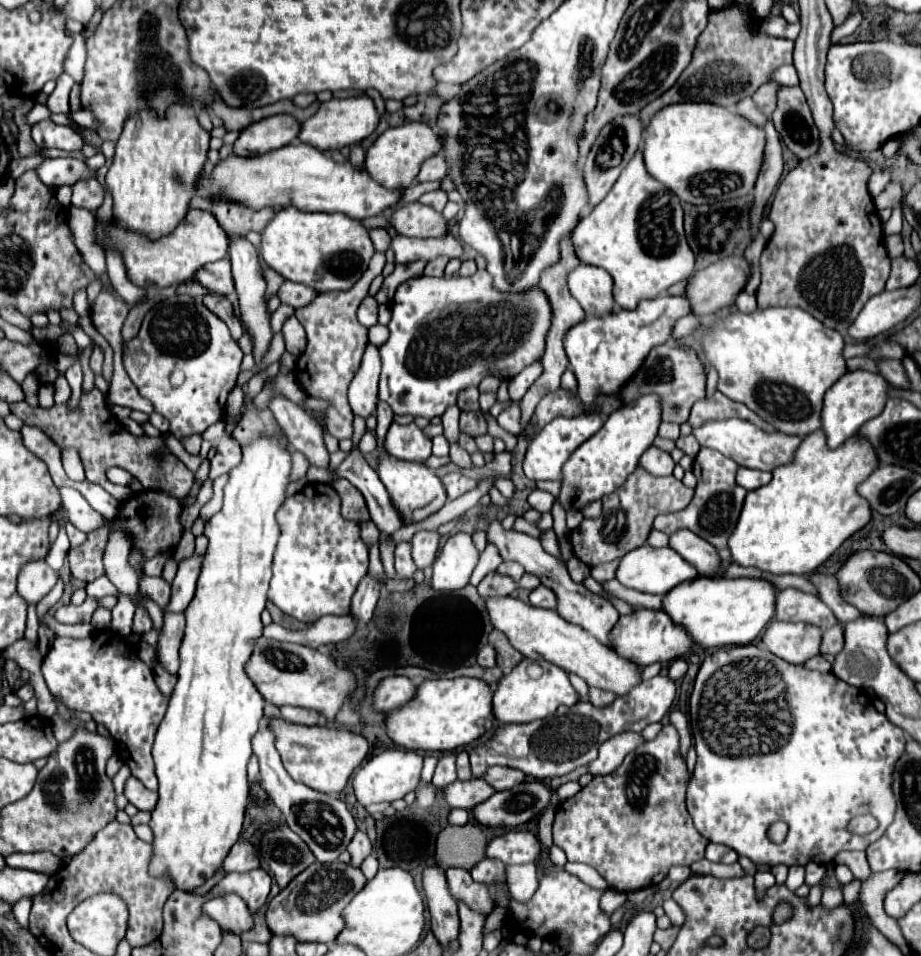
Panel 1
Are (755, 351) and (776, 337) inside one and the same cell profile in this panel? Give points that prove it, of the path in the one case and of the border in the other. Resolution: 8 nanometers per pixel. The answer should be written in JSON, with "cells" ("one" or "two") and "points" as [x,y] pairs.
{"cells":"one","points":[[756,334]]}

